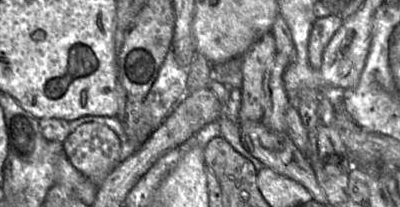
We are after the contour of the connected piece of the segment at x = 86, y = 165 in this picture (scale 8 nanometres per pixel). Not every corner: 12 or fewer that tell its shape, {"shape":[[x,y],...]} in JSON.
{"shape":[[104,124],[79,125],[62,146],[98,186],[120,162]]}

